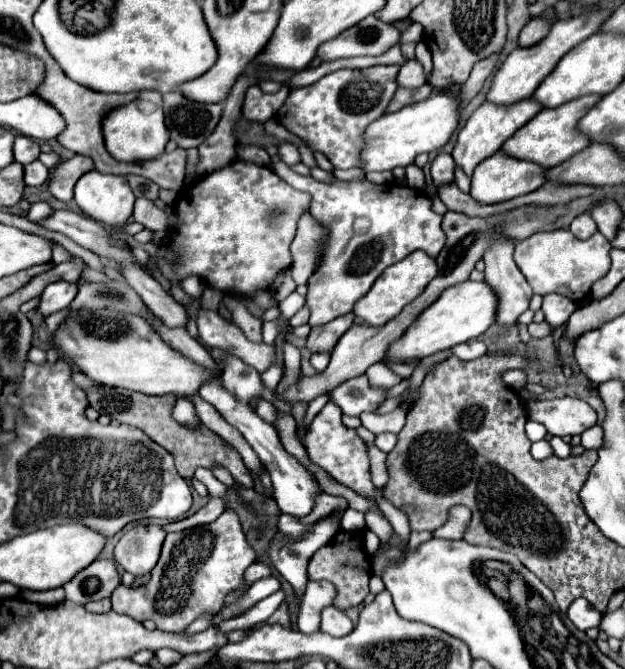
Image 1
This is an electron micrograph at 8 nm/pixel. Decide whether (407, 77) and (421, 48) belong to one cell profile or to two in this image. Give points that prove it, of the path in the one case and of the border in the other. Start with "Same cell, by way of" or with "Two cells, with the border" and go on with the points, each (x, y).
Two cells, with the border (415, 59), (418, 60), (423, 66), (428, 82)

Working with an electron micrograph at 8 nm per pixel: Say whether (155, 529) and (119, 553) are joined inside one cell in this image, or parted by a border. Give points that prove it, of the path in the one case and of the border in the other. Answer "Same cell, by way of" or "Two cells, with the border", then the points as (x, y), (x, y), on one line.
Same cell, by way of (146, 539)

